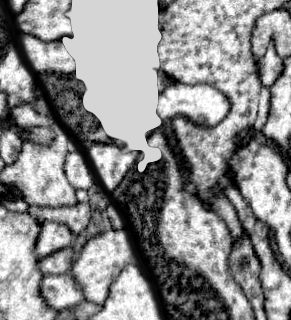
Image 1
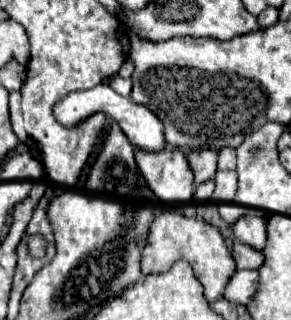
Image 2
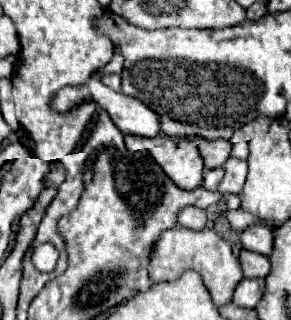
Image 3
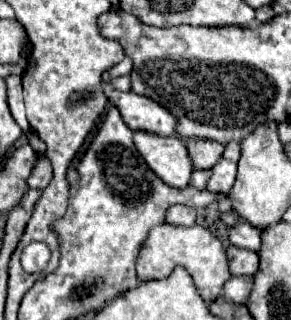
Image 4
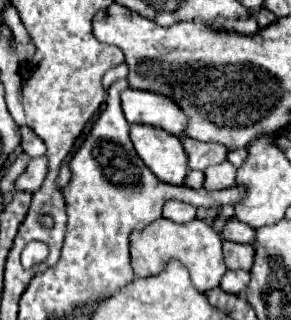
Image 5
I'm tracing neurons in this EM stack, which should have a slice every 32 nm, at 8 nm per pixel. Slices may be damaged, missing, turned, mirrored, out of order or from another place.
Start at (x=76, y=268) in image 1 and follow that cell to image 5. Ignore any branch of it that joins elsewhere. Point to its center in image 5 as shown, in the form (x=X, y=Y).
(x=198, y=247)

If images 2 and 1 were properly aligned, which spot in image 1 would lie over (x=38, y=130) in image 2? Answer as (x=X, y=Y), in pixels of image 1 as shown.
(x=241, y=123)

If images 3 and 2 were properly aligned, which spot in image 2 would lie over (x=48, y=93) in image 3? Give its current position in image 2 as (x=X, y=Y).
(x=57, y=102)

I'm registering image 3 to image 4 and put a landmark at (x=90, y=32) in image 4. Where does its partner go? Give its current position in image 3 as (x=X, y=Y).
(x=80, y=32)

